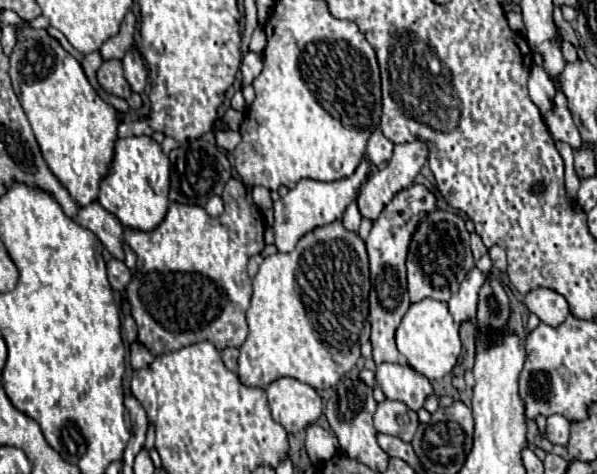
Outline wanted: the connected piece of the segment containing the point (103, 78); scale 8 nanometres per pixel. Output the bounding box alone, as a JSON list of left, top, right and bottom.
[96,60,132,100]

